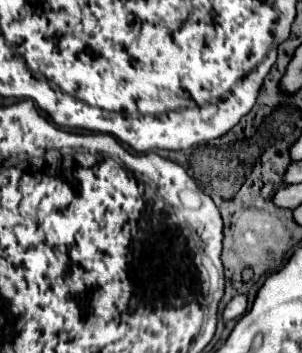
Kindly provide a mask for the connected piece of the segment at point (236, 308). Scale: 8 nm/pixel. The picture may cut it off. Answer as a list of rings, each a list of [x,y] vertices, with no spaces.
[[[236,295],[236,297],[224,307],[224,311],[222,311],[220,317],[222,317],[224,321],[230,321],[230,319],[240,317],[244,311],[246,311],[246,295]]]

